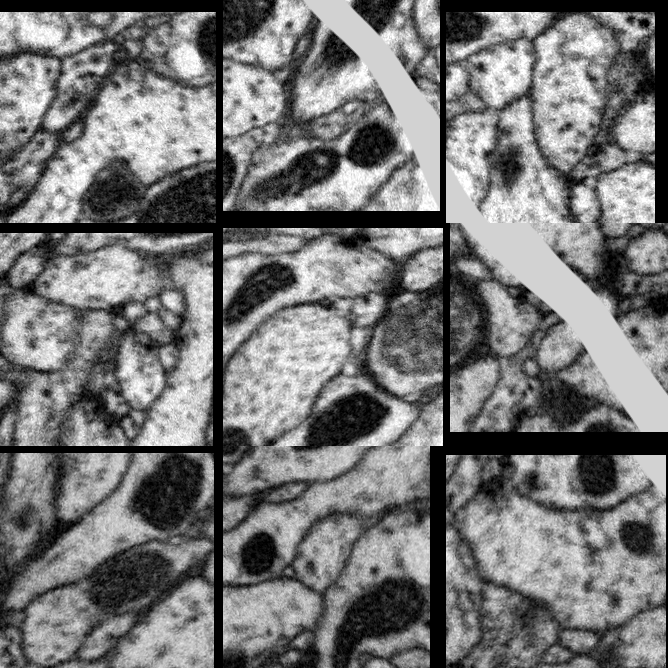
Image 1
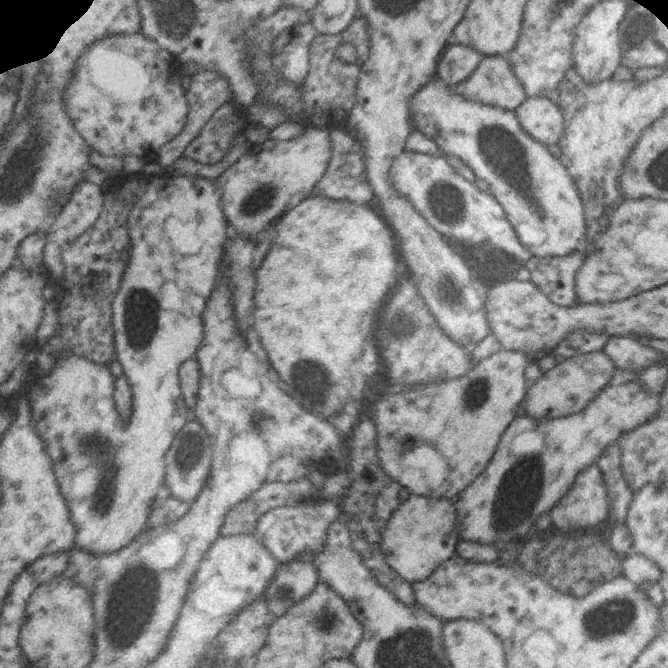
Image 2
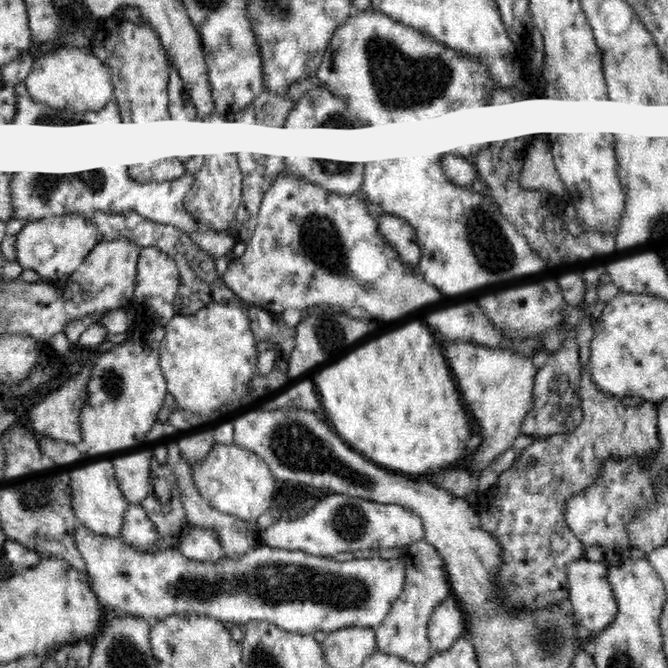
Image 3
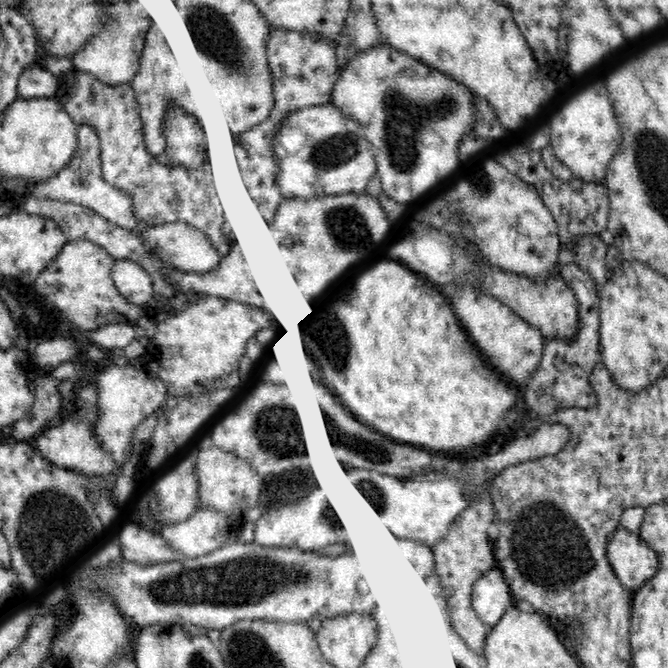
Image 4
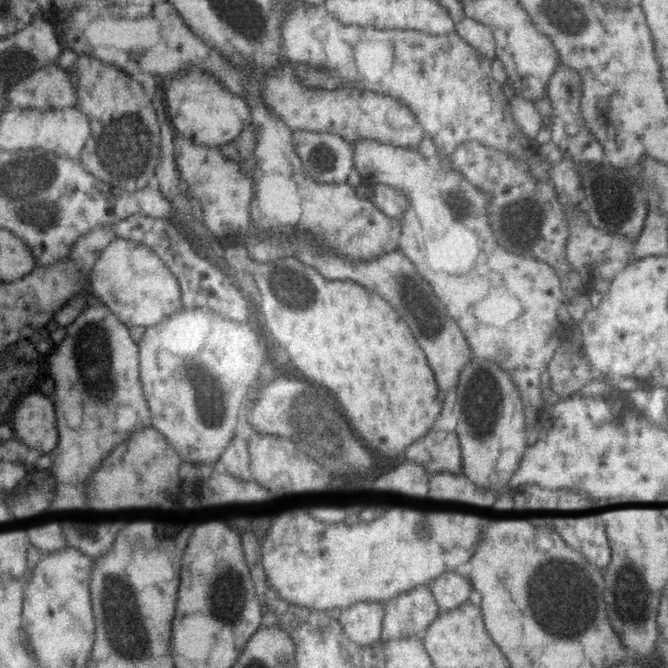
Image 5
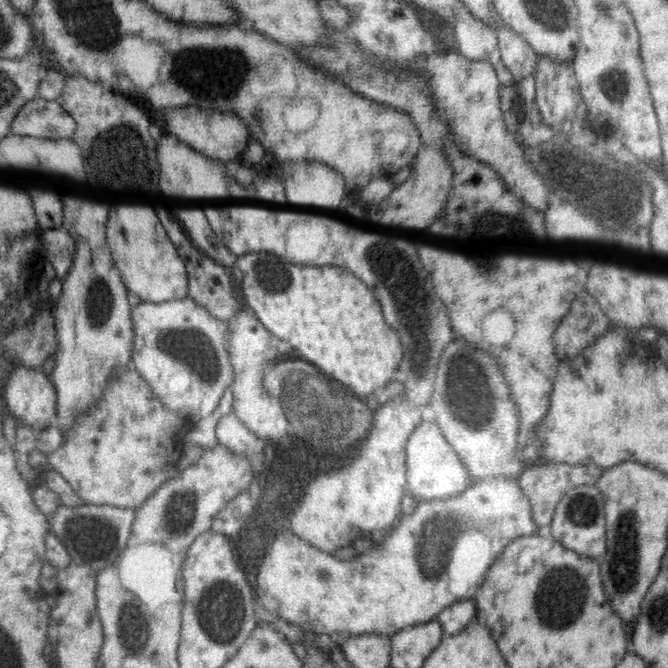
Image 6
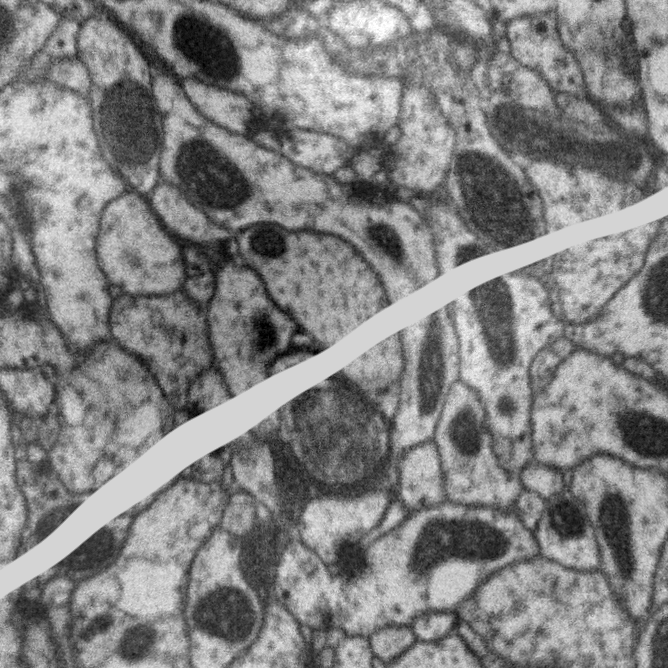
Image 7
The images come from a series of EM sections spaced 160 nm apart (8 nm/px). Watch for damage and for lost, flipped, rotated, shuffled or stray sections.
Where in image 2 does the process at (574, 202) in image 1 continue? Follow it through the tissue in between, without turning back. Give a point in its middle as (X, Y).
(457, 61)

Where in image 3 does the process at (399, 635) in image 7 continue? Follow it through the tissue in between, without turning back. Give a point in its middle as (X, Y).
(405, 633)

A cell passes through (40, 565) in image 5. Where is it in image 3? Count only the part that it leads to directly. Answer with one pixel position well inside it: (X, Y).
(29, 614)

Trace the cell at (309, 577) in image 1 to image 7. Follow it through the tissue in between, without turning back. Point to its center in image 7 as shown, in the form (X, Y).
(169, 333)

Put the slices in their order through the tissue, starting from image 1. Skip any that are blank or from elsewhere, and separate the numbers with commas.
1, 7, 6, 5, 2, 3, 4

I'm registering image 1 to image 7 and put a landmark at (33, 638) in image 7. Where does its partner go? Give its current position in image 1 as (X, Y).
(634, 645)

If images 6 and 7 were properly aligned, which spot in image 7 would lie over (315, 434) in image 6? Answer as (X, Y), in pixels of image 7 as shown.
(324, 452)

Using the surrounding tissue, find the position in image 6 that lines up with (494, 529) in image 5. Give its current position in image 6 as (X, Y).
(501, 545)

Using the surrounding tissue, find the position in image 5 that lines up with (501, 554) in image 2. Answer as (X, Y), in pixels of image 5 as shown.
(66, 338)

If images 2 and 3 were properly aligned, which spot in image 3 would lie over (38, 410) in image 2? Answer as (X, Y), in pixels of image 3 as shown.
(489, 52)

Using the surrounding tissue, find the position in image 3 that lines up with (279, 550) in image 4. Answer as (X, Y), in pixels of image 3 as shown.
(295, 556)

